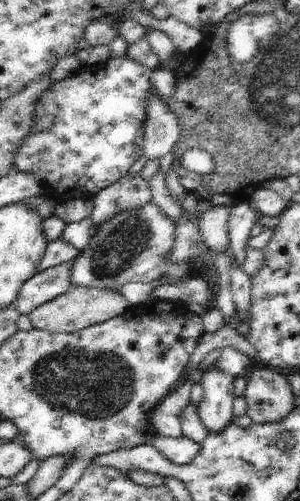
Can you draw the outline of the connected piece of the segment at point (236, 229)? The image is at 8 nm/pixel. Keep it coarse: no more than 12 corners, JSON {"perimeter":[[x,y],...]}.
{"perimeter":[[241,199],[231,214],[231,252],[234,264],[246,261],[250,233],[260,219]]}

